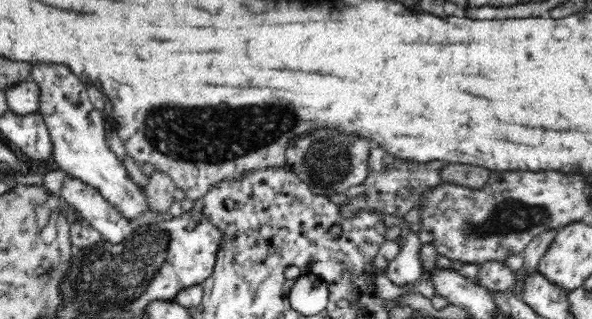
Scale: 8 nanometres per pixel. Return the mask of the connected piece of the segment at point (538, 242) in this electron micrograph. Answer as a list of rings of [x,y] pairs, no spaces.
[[[546,230],[546,232],[538,234],[538,236],[532,239],[532,242],[521,252],[523,265],[520,269],[513,272],[515,284],[514,288],[512,288],[515,296],[521,301],[523,300],[523,292],[527,284],[524,280],[526,280],[528,276],[532,276],[534,270],[537,270],[537,264],[546,254],[549,244],[554,240],[556,233],[556,230]]]

